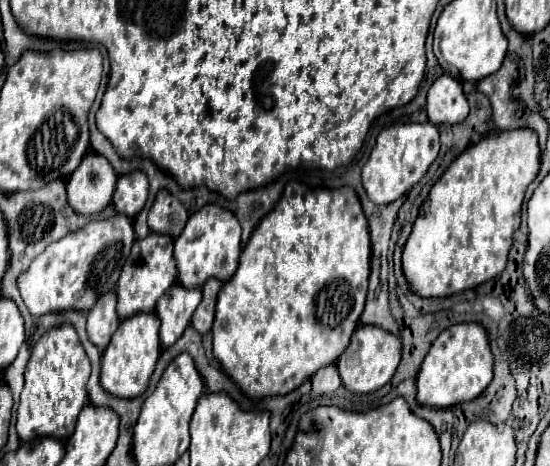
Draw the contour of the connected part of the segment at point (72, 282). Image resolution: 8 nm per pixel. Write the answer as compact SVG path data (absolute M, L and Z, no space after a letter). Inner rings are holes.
M126 215L90 221L82 229L62 237L60 241L54 241L38 257L34 257L30 267L18 277L18 289L28 311L34 317L68 309L88 313L102 295L116 289L116 281L134 241L136 235L132 219Z

